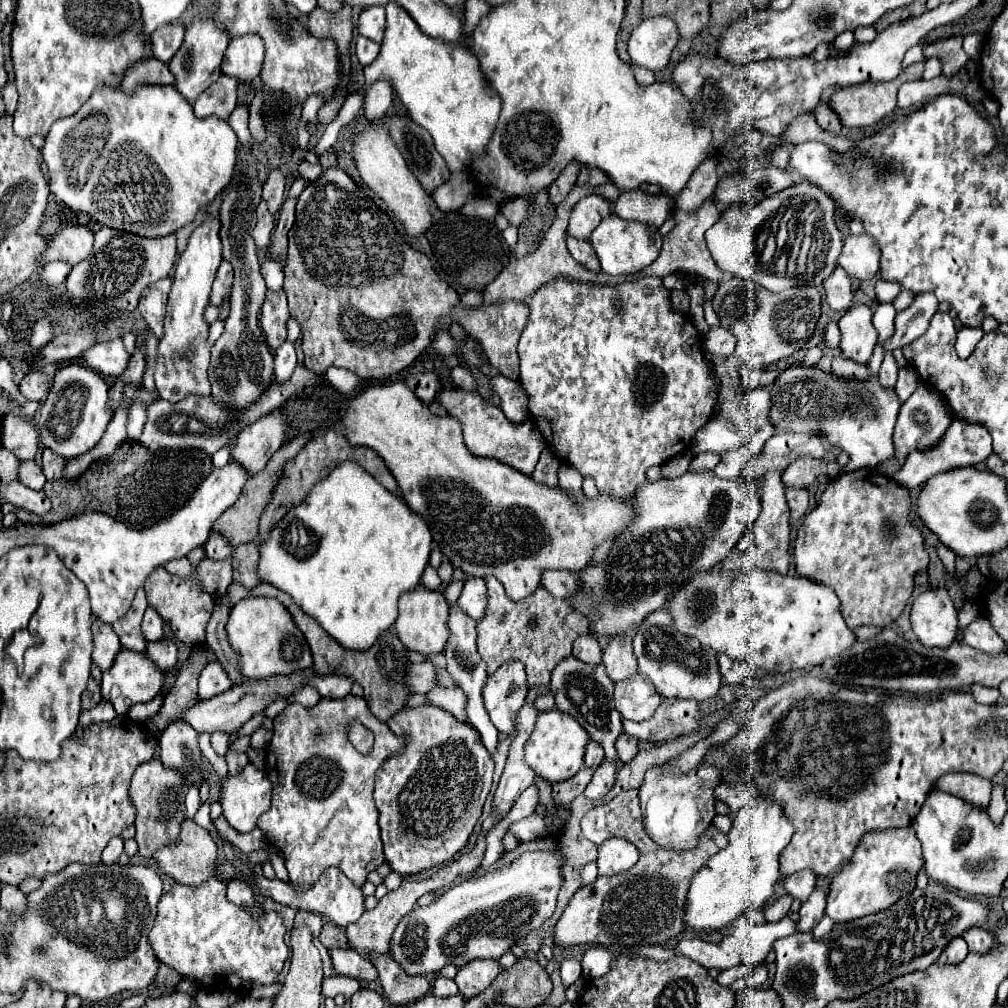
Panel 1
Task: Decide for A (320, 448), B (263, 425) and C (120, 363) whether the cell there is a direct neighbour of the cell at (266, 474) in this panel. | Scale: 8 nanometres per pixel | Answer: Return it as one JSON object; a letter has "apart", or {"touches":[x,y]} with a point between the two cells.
{"A":{"touches":[276,486]},"B":{"touches":[269,459]},"C":"apart"}

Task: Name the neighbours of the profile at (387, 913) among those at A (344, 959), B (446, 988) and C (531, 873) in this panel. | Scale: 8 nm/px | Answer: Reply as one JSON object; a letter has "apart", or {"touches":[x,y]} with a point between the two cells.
{"A":{"touches":[360,952]},"B":"apart","C":{"touches":[397,925]}}

